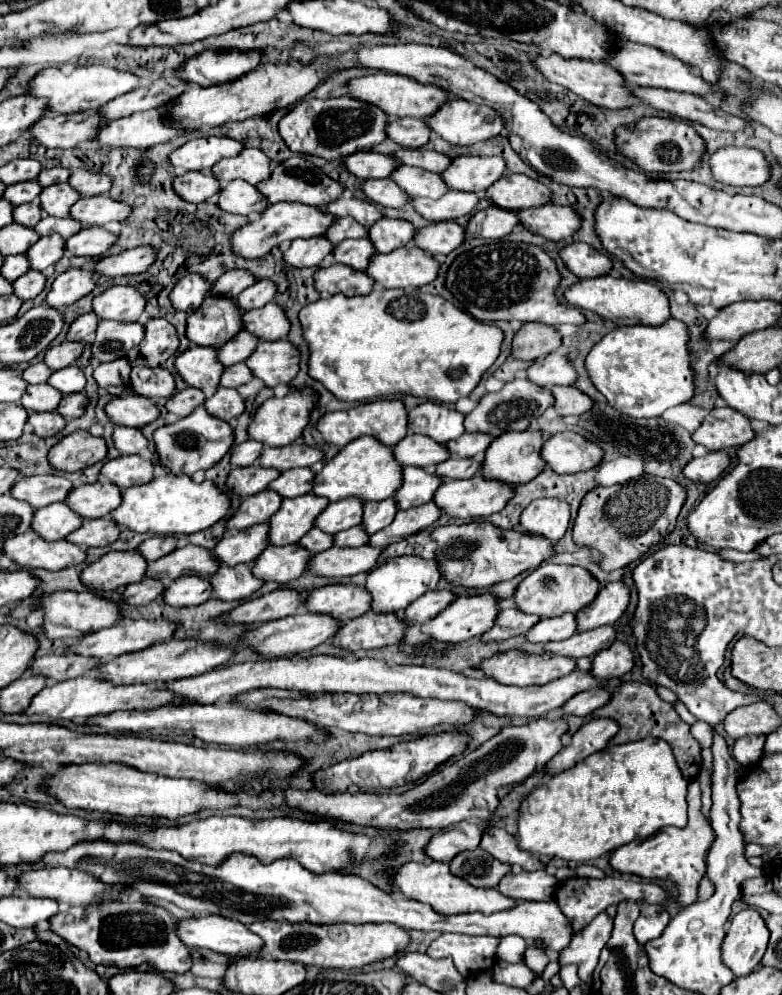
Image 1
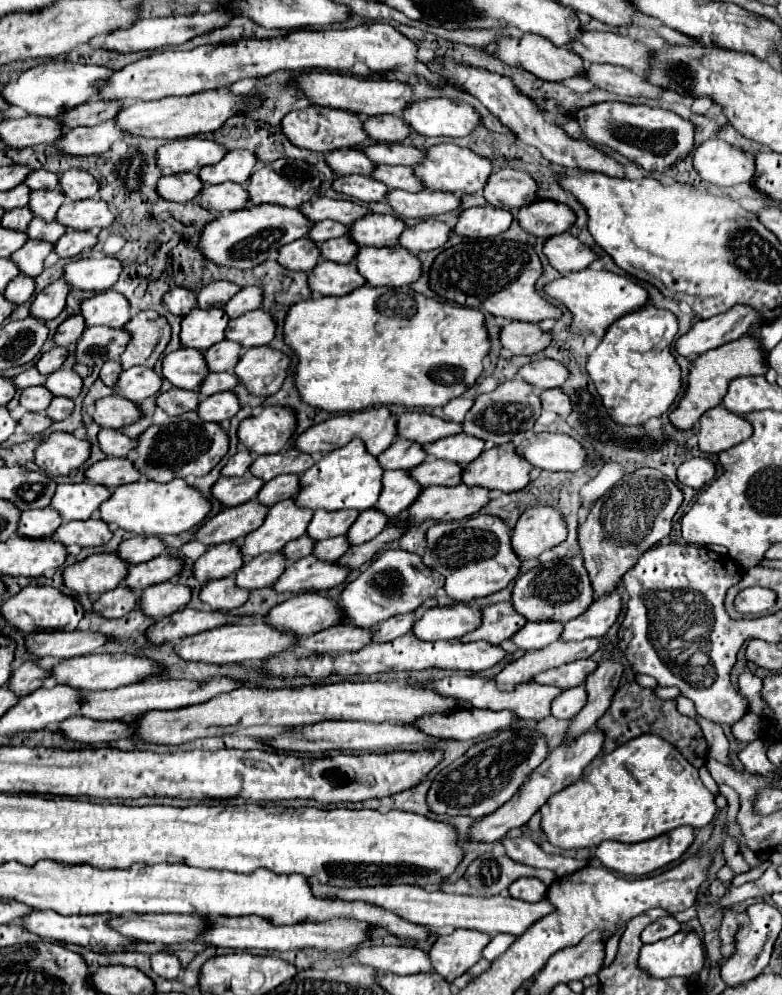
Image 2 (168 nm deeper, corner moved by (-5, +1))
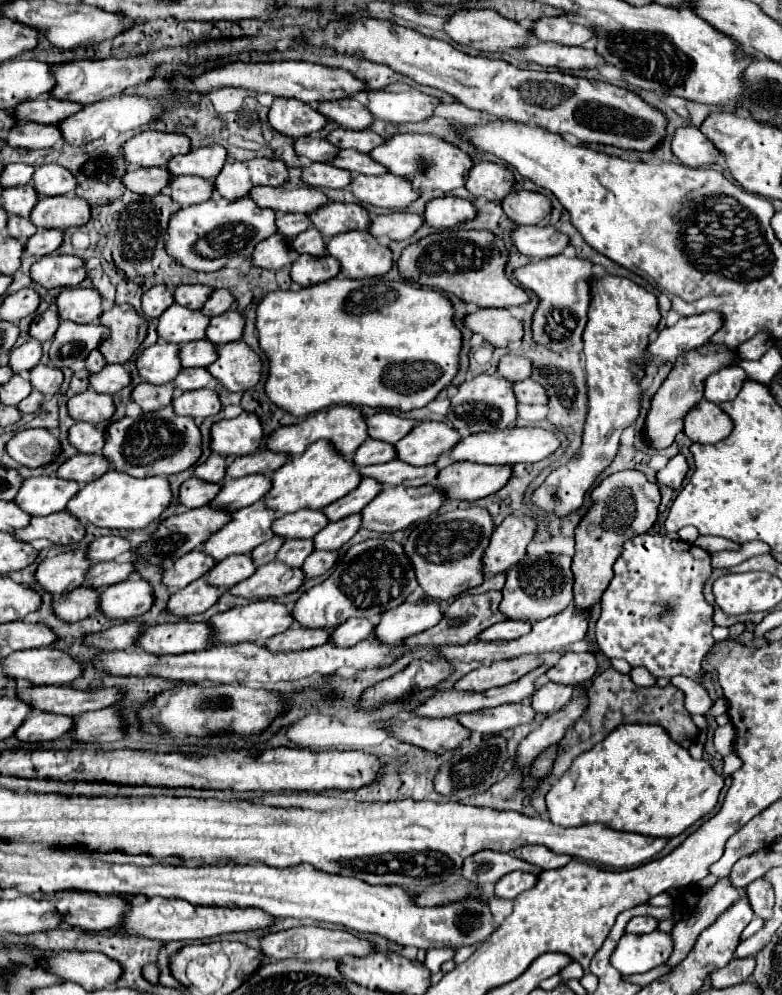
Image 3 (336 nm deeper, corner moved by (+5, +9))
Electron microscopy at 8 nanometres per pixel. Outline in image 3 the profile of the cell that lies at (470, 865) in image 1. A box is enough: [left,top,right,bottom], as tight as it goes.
[462,851,540,883]

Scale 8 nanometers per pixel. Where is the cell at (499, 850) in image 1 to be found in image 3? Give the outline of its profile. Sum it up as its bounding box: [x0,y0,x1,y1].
[514,845,572,869]

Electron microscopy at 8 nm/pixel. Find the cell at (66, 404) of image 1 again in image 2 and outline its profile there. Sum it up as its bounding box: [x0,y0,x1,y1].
[46,397,74,421]

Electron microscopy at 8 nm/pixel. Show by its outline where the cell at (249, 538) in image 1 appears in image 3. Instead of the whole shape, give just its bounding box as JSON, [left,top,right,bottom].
[162,549,214,591]

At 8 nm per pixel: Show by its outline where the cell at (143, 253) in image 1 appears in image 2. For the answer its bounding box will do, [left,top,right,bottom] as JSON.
[64,257,124,291]

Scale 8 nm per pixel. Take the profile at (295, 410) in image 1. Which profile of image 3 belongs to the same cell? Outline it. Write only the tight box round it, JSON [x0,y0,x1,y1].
[210,413,262,457]

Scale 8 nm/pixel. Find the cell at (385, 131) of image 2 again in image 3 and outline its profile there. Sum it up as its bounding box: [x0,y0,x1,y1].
[316,97,374,129]

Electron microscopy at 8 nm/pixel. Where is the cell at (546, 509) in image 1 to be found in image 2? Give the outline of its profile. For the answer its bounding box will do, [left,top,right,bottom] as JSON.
[512,507,568,559]

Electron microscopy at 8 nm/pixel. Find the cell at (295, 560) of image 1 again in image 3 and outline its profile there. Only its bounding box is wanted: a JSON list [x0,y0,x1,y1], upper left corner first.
[206,555,256,591]

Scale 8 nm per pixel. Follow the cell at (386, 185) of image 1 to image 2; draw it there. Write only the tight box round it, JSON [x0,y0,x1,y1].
[332,175,390,201]

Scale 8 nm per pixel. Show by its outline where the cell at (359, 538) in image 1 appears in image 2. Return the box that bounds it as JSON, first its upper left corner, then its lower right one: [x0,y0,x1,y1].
[314,535,350,561]

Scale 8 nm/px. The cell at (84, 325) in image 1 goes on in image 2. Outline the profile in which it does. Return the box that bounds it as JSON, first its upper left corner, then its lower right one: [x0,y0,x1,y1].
[54,315,86,347]

